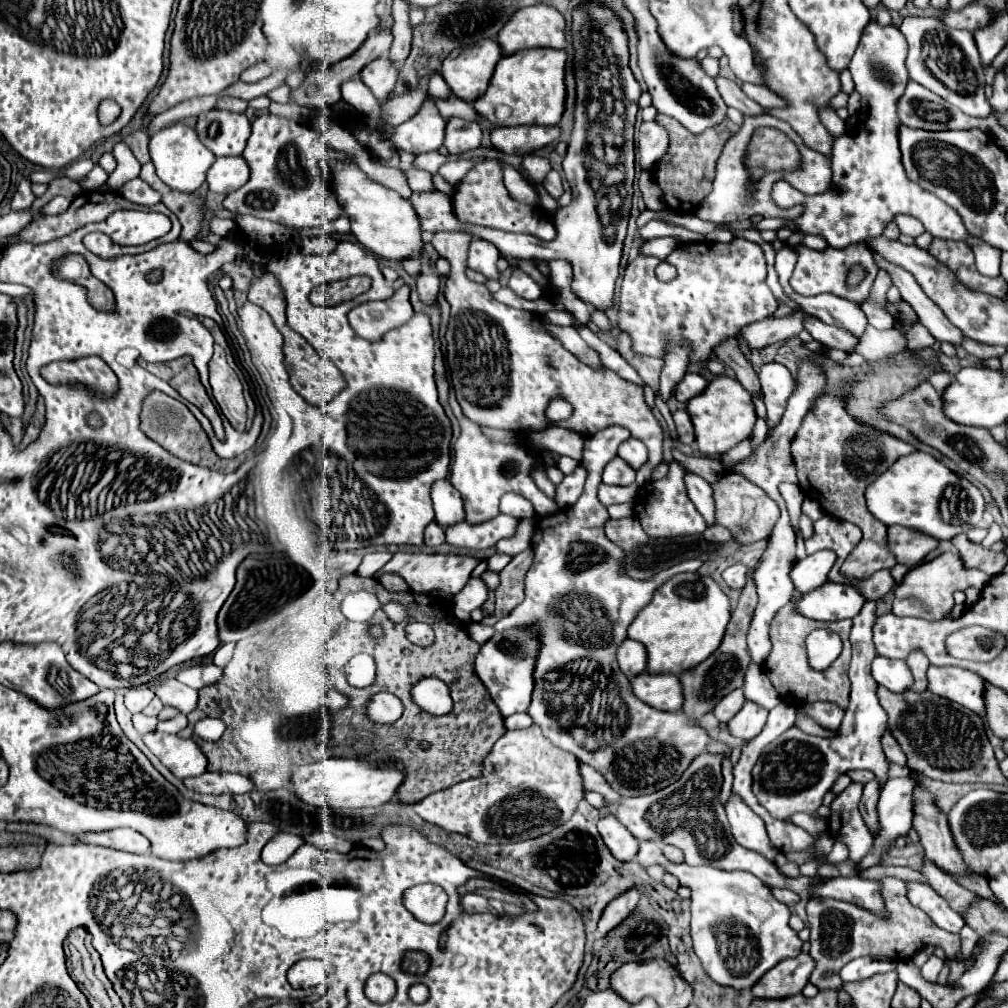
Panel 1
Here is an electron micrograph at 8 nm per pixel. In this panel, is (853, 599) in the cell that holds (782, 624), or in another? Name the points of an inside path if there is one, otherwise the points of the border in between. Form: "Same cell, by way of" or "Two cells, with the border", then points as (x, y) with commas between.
Two cells, with the border (802, 594), (799, 602), (796, 602), (796, 608), (799, 613), (811, 619), (833, 622), (852, 618)

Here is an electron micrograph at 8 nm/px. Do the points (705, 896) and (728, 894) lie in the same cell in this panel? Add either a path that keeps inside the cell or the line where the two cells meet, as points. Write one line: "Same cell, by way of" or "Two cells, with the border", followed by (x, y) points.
Same cell, by way of (717, 894)

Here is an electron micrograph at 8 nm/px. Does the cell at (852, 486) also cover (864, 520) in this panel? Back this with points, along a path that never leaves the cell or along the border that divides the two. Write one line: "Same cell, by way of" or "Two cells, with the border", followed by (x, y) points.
Same cell, by way of (855, 503)

